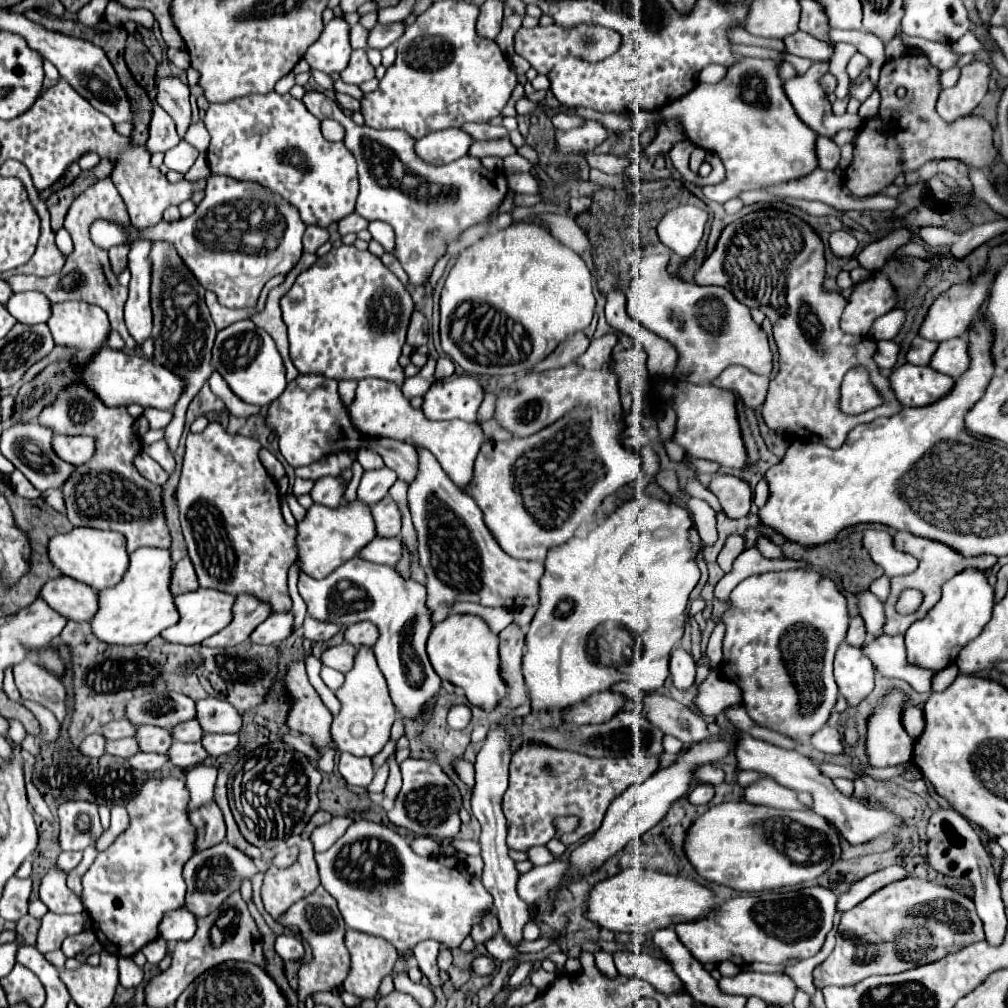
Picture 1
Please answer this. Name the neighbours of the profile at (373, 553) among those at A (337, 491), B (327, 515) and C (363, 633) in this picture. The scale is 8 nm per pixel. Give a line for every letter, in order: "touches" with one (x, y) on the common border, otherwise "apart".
A: apart
B: touches (366, 546)
C: apart

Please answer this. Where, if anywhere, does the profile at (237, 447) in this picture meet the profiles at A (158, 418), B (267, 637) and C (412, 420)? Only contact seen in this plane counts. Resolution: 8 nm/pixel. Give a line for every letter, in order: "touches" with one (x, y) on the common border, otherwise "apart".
A: apart
B: touches (281, 611)
C: apart

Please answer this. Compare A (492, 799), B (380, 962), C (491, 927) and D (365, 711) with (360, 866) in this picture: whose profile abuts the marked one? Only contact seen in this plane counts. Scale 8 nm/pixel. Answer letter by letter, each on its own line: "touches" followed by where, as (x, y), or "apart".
A: touches (489, 893)
B: touches (376, 936)
C: touches (479, 921)
D: apart

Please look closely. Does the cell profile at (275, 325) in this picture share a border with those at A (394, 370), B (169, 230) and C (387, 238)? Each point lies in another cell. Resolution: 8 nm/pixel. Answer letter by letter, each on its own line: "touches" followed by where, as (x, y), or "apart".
A: touches (285, 323)
B: touches (296, 264)
C: apart

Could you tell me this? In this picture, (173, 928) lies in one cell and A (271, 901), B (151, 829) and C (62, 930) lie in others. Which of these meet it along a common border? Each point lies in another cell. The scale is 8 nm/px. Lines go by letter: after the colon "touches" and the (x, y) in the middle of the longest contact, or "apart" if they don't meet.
A: apart
B: touches (165, 914)
C: apart

